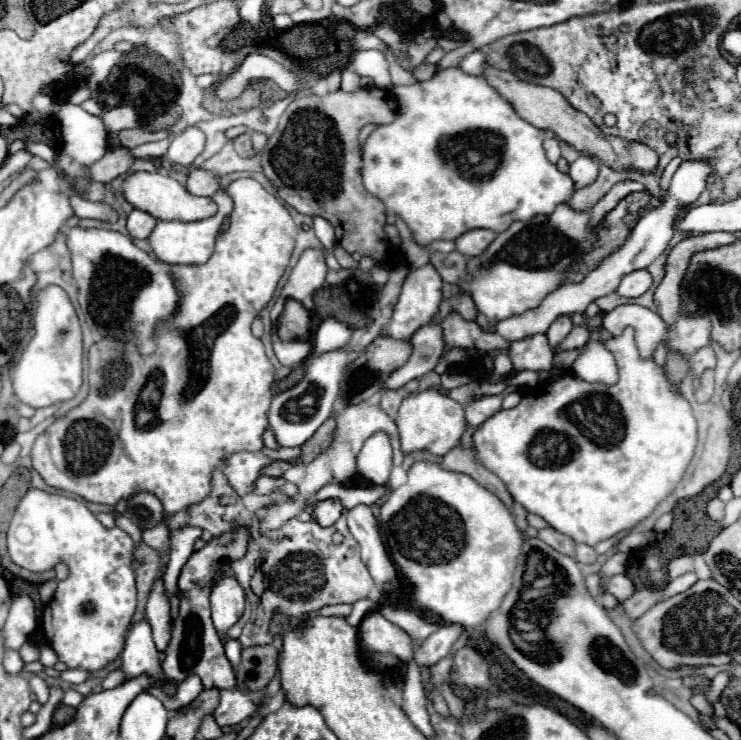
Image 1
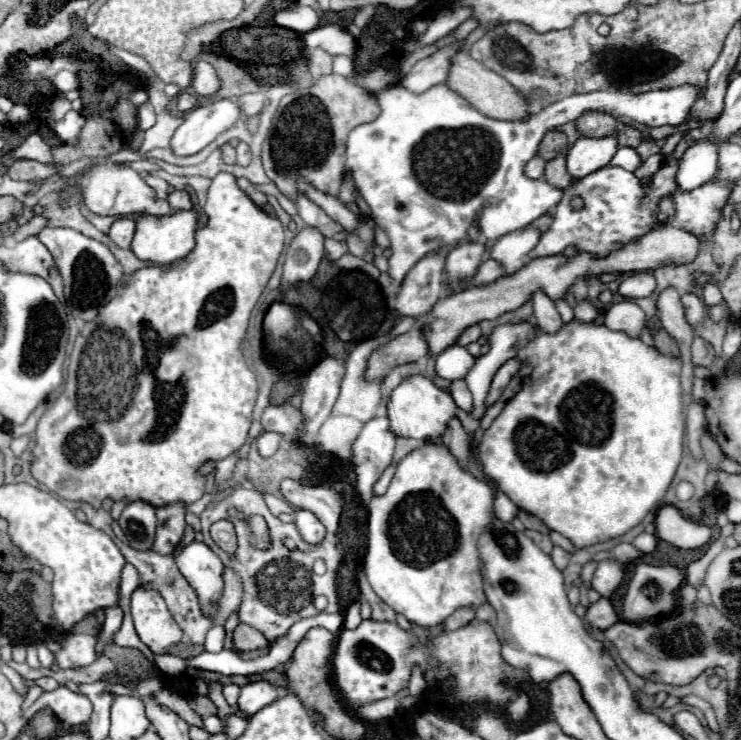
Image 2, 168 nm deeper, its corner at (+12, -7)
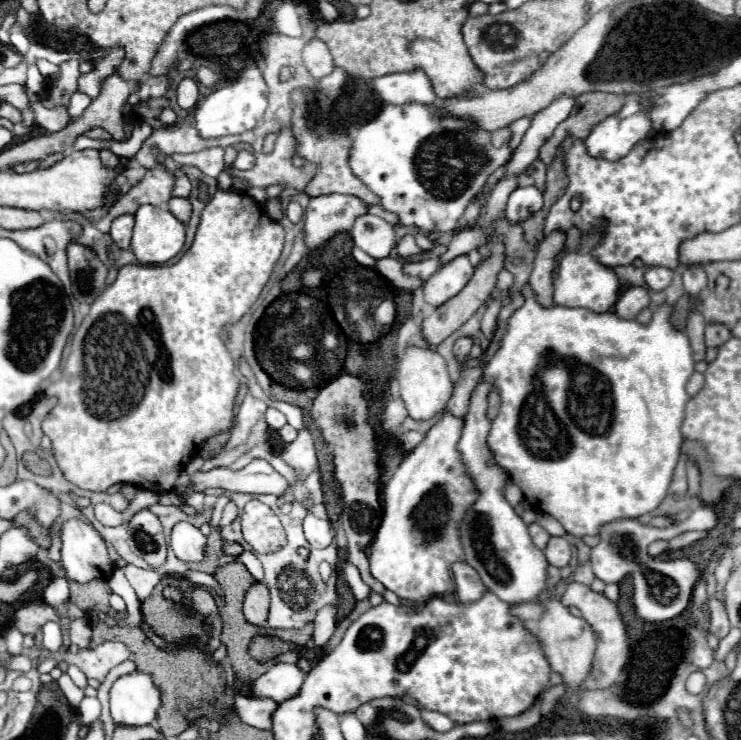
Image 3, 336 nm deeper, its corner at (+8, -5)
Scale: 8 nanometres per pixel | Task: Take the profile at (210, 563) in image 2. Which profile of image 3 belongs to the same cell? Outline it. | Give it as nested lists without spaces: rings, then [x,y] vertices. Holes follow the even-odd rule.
[[[180,522],[172,530],[170,548],[184,562],[202,562],[206,552],[206,536],[188,522]]]

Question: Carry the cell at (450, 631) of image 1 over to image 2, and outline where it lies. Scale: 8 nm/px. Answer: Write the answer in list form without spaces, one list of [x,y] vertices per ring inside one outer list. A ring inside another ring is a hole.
[[[462,606],[462,608],[458,608],[450,618],[446,618],[444,628],[456,630],[456,628],[460,628],[460,626],[466,626],[472,618],[474,618],[474,608],[472,608],[472,606]]]

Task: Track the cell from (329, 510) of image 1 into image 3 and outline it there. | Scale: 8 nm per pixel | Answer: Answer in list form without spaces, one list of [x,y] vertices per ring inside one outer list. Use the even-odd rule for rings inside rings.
[[[308,514],[304,518],[304,534],[306,534],[306,540],[310,542],[310,546],[314,546],[314,548],[326,548],[334,540],[330,520],[318,518],[314,514]]]

